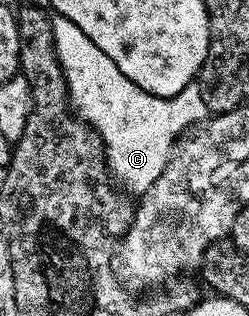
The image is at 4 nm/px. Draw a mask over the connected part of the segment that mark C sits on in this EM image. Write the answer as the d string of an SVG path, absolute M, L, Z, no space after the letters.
M52 16L52 33L68 83L68 103L72 111L100 135L109 173L129 193L143 194L150 190L150 186L158 182L158 174L162 174L172 154L172 145L205 119L206 109L199 87L191 83L176 96L156 97L156 104L152 104L148 112L152 112L152 128L160 128L160 132L116 132L116 84L120 84L122 70L118 70L115 62L106 58L106 54L102 54L102 50L98 50L98 46L94 46L94 42L90 42L90 38L86 38L86 34L82 34L82 30L65 16Z

